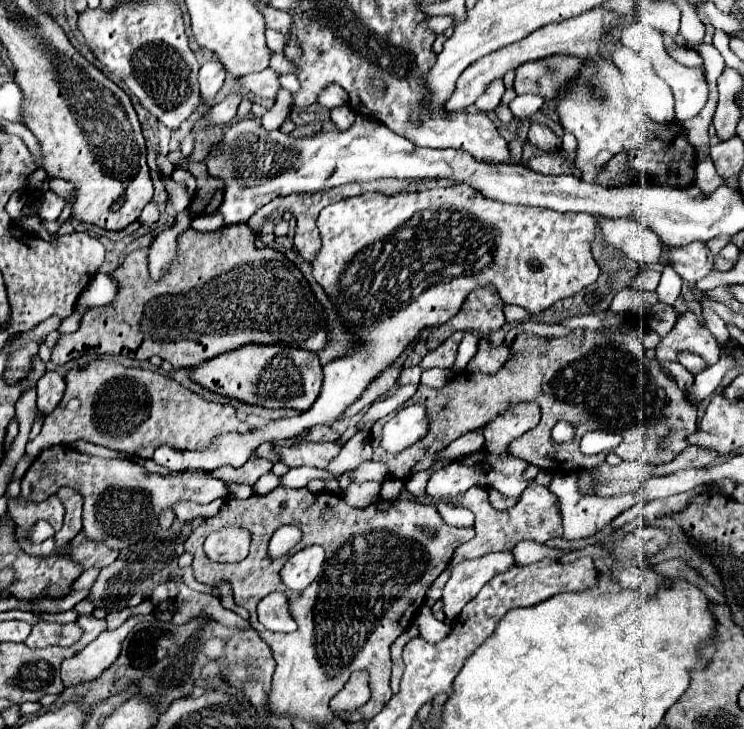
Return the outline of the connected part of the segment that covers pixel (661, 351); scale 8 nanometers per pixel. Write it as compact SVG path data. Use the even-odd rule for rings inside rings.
M685 312L673 330L661 338L657 346L657 360L663 362L677 362L681 352L693 352L703 357L708 367L718 362L722 350L719 348L715 336L709 332L705 322L693 312Z

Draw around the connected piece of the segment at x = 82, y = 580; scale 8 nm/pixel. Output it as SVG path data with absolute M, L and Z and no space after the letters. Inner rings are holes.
M89 570L89 572L83 572L75 582L73 582L73 591L76 590L85 590L89 588L89 584L93 582L93 578L97 578L99 570Z

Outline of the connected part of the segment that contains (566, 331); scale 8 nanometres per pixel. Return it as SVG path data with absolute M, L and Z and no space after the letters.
M521 322L519 323L519 326L517 326L517 328L511 332L511 334L507 334L504 342L508 345L511 344L516 336L521 332L531 332L533 334L537 334L538 336L552 338L568 336L569 334L574 333L575 330L559 325L547 326L545 324L535 322Z

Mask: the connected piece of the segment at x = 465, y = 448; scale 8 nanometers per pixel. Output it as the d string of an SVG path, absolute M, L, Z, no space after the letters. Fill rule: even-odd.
M475 430L475 432L469 432L469 434L461 436L461 438L451 442L443 452L437 454L437 458L433 460L433 466L429 470L433 472L435 464L439 464L443 460L456 460L465 456L465 454L479 452L483 448L483 440L485 440L483 430Z

